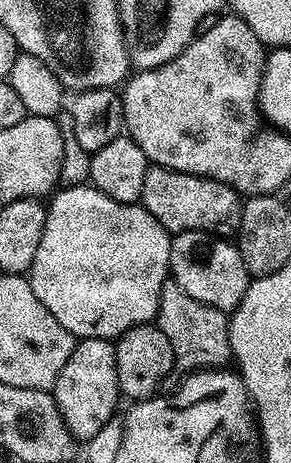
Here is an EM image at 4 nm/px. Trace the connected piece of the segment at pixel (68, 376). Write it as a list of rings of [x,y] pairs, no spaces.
[[[85,337],[76,340],[61,375],[53,386],[55,402],[76,442],[86,443],[116,416],[121,394],[117,383],[117,355],[114,344],[105,337]]]

